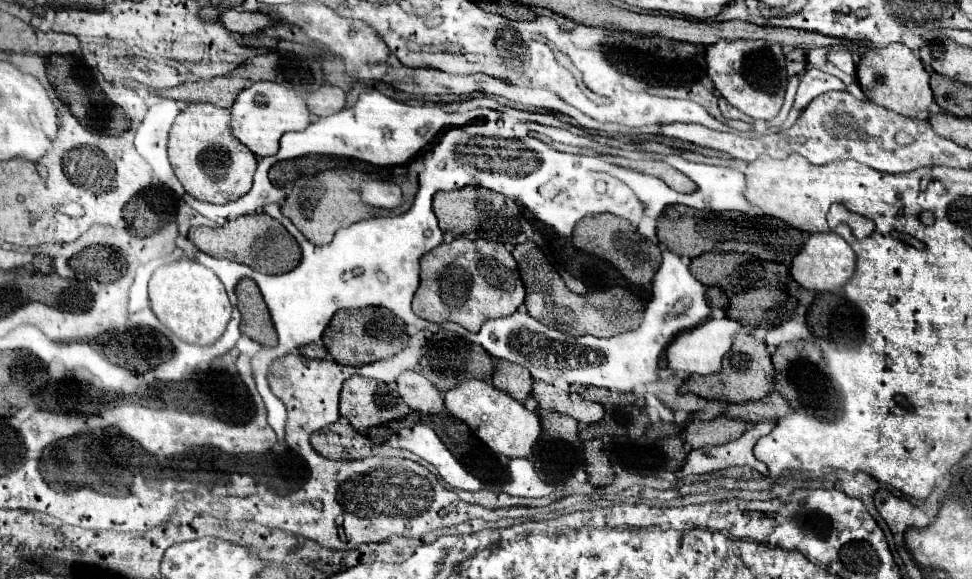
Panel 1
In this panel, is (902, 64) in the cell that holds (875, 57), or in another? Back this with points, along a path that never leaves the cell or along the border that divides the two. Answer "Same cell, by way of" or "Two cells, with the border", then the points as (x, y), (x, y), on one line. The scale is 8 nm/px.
Same cell, by way of (884, 63)

